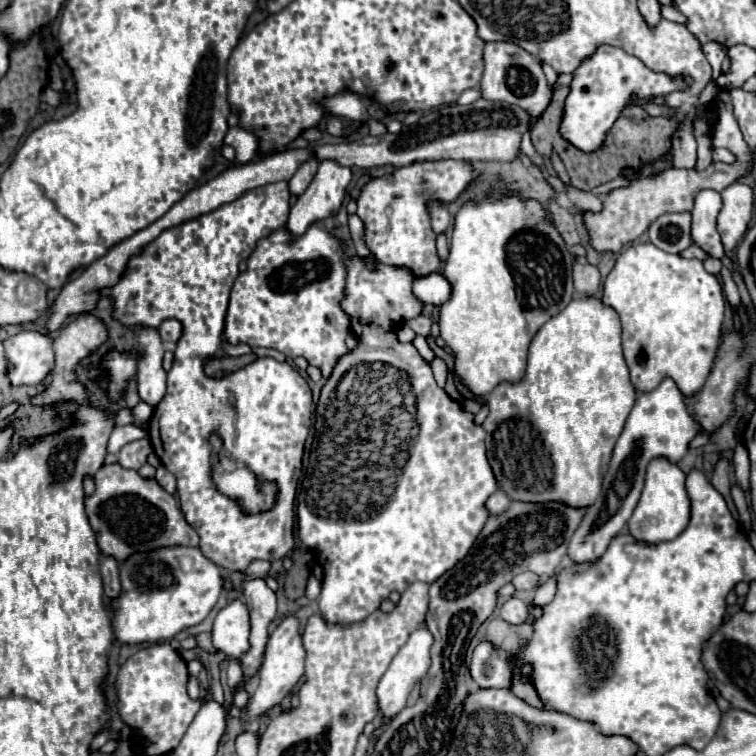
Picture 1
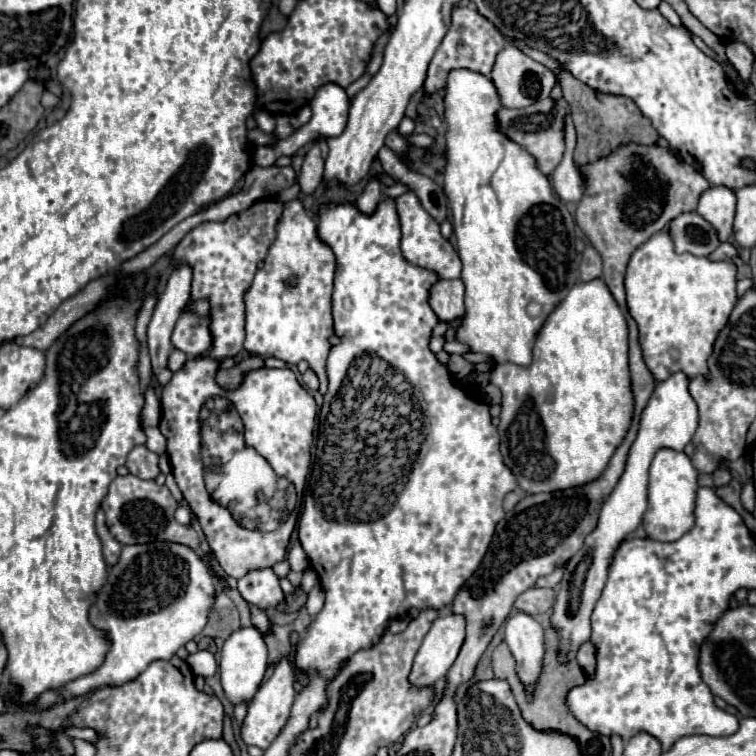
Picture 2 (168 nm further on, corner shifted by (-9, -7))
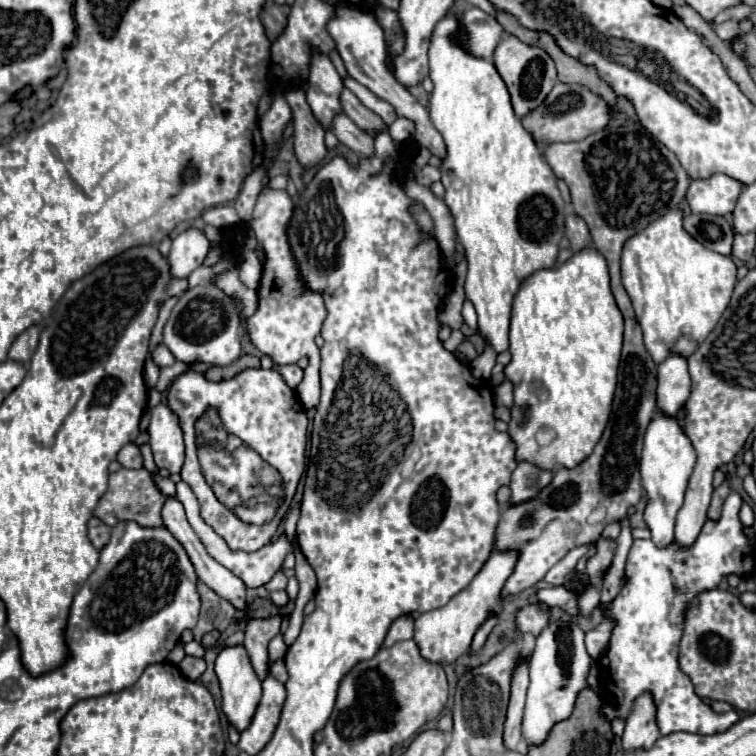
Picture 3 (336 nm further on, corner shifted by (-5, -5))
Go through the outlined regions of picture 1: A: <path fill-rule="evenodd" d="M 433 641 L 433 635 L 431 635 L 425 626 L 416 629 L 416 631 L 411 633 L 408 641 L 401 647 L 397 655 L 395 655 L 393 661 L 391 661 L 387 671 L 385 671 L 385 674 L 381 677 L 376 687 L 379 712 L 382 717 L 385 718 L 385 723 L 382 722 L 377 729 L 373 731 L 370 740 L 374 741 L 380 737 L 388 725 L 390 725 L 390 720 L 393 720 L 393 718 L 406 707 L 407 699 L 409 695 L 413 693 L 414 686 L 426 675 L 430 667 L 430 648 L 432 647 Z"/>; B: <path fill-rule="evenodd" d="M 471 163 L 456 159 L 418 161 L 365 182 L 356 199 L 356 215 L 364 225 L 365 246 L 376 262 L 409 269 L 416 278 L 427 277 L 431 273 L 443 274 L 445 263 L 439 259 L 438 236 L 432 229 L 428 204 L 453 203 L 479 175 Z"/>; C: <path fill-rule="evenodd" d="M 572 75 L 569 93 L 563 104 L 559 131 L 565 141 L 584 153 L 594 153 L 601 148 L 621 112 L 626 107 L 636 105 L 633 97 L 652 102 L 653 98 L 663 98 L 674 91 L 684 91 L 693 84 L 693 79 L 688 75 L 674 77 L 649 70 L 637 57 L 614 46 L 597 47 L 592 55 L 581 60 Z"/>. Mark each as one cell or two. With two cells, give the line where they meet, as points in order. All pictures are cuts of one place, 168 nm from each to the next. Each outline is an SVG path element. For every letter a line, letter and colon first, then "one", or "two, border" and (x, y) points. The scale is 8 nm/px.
A: one
B: one
C: one

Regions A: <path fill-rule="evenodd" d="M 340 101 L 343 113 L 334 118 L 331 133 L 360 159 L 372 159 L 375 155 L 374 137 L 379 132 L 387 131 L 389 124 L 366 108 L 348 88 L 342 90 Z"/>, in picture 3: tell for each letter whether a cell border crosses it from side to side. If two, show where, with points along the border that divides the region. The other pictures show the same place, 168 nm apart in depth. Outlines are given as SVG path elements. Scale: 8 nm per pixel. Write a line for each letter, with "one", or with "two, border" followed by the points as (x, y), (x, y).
A: two, border (343, 113), (358, 126), (373, 137)

